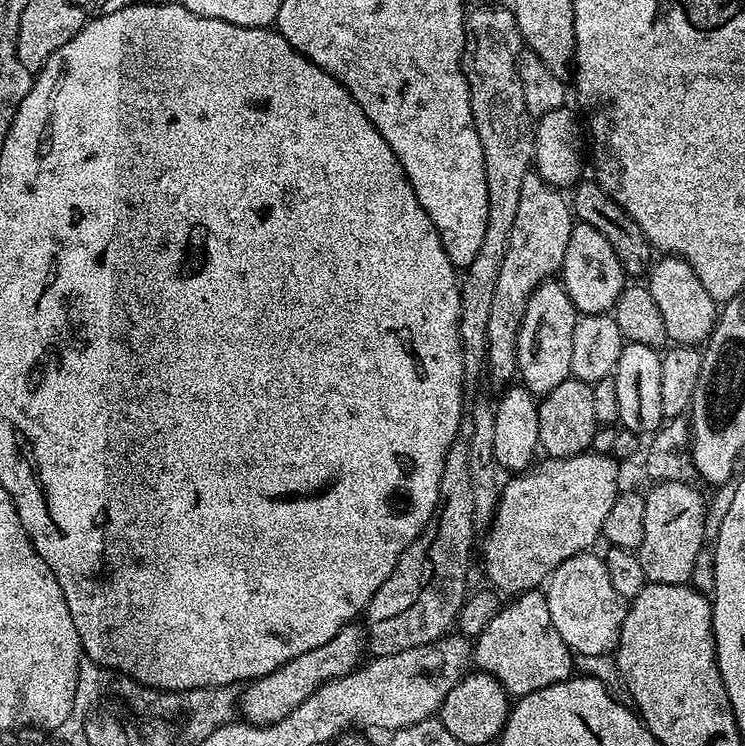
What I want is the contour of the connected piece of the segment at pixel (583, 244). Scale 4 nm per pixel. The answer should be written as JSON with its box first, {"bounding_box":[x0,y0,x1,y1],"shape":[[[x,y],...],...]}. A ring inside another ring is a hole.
{"bounding_box":[562,223,626,316],"shape":[[[573,223],[570,246],[566,246],[564,255],[562,283],[577,313],[589,316],[608,314],[615,309],[620,291],[626,287],[624,267],[618,262],[618,254],[614,254],[614,246],[610,246],[594,226]]]}

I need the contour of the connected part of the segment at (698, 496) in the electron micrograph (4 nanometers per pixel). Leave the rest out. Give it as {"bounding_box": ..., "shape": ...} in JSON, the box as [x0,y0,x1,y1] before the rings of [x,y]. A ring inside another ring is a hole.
{"bounding_box":[638,480,706,584],"shape":[[[661,480],[646,492],[646,530],[638,549],[645,581],[653,584],[688,584],[694,562],[706,546],[704,496],[691,483]]]}

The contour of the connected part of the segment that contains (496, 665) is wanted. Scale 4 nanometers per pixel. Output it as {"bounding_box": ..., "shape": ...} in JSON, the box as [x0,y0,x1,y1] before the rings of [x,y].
{"bounding_box":[475,590,574,698],"shape":[[[540,590],[521,592],[511,602],[505,603],[490,626],[475,637],[475,667],[496,679],[512,698],[569,679],[574,672],[574,653],[562,642],[562,634],[554,630],[547,595]]]}

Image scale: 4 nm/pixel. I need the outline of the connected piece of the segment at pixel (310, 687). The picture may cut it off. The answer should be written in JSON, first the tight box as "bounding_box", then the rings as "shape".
{"bounding_box":[239,622,366,726],"shape":[[[356,622],[347,624],[345,628],[338,630],[338,634],[334,634],[334,638],[330,638],[330,642],[322,642],[322,646],[306,650],[306,654],[290,658],[290,662],[278,666],[278,670],[251,681],[245,687],[248,689],[239,693],[239,715],[247,723],[258,726],[282,722],[282,718],[286,718],[286,714],[294,714],[294,710],[298,710],[298,706],[302,706],[302,702],[306,702],[306,698],[314,694],[314,690],[361,667],[366,656],[366,632],[361,625],[360,628],[358,625]]]}

